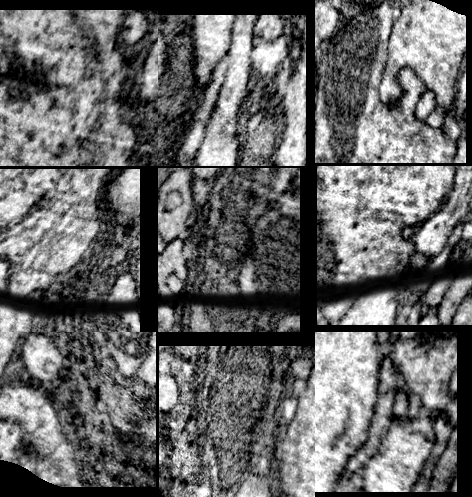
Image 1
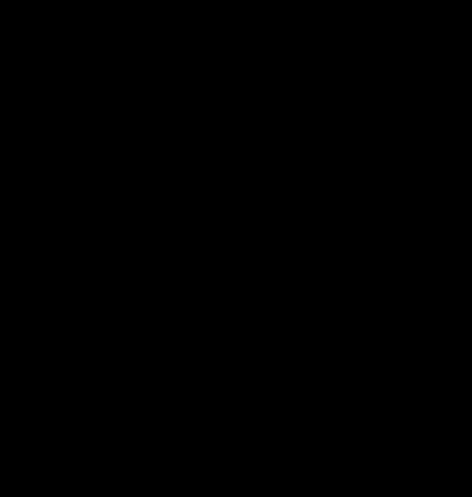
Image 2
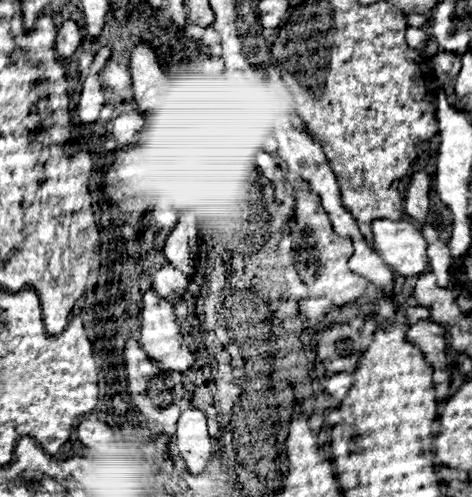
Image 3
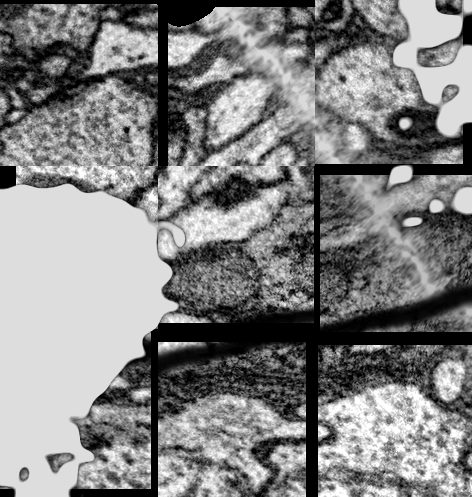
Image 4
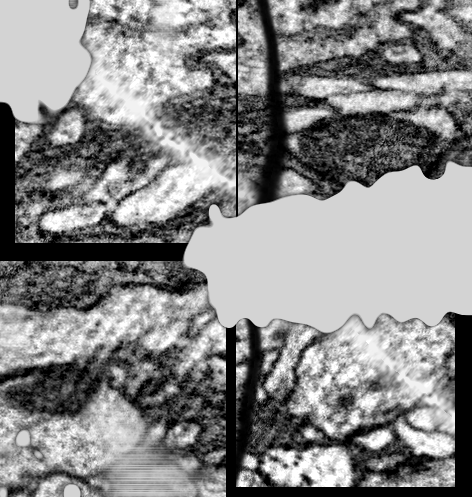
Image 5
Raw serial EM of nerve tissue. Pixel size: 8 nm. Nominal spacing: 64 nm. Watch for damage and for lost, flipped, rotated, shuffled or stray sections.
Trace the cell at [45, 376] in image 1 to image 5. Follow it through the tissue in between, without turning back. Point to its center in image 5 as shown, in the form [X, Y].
[69, 125]

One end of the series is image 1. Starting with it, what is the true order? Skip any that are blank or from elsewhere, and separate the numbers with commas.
1, 3, 4, 5

